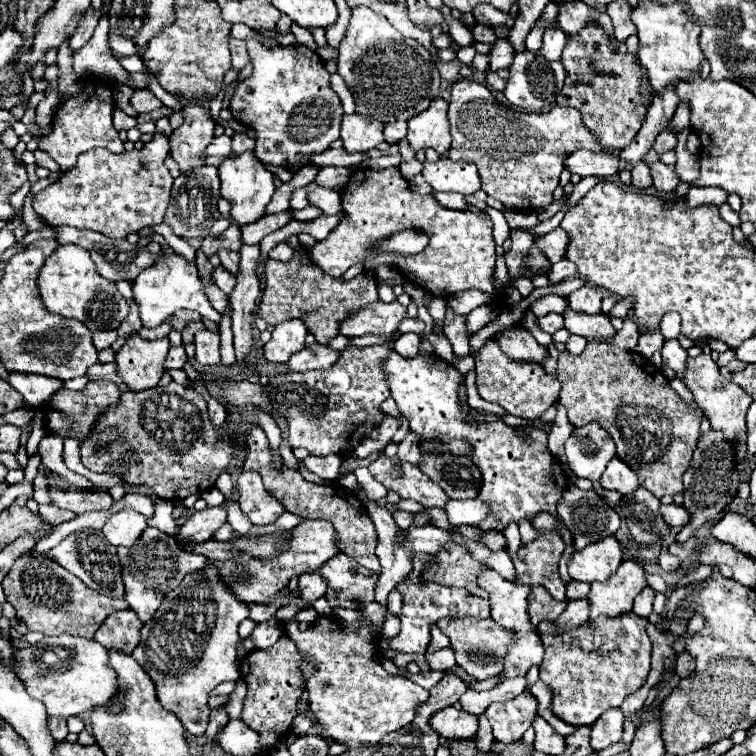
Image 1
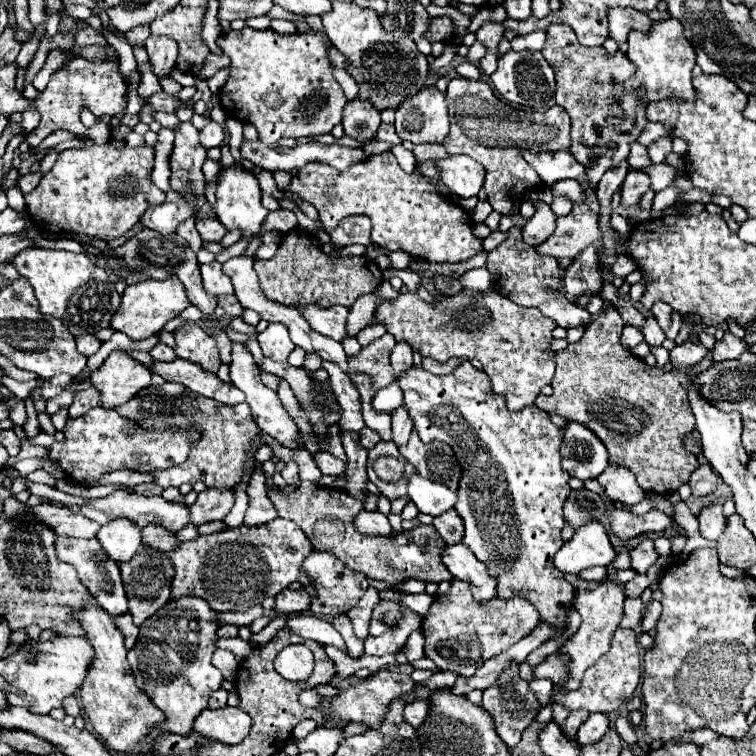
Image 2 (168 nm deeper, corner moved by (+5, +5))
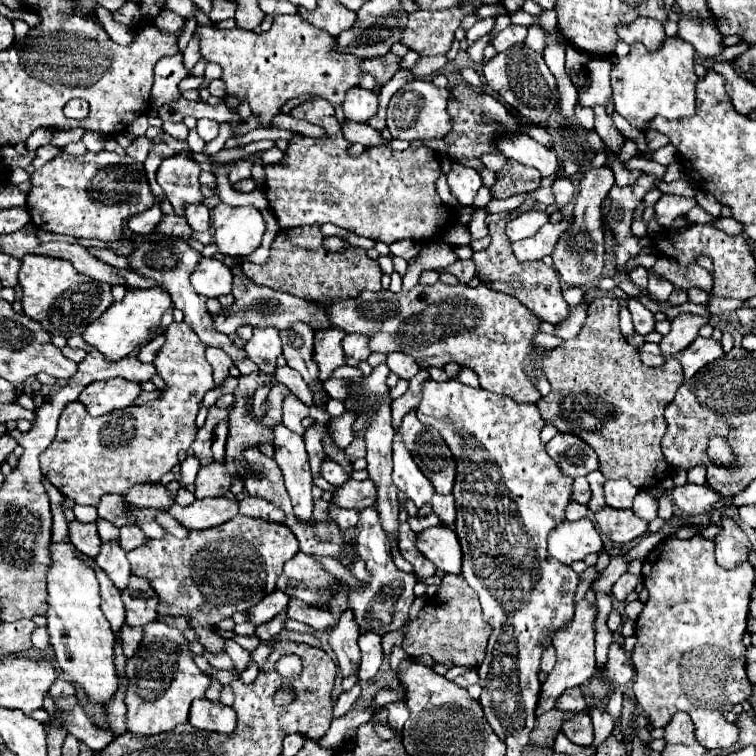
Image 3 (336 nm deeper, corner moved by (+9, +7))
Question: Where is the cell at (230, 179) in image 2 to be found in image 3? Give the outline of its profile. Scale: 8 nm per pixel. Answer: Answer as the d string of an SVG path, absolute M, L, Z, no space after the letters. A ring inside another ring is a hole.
M217 206L213 210L215 246L223 256L247 258L259 248L261 236L265 232L263 216L257 208L231 208Z

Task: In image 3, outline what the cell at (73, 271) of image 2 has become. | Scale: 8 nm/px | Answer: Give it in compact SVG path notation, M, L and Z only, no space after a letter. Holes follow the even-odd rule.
M27 254L21 262L19 286L23 290L23 298L21 298L23 312L29 318L41 322L43 330L47 330L49 334L63 336L63 338L81 336L83 330L113 304L109 284L99 284L79 274L71 266L71 262L49 258L49 256Z

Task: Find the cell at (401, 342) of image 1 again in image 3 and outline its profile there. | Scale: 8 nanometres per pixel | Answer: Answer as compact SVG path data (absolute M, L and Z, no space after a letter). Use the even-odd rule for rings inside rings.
M399 352L387 356L387 366L391 368L391 372L395 372L399 378L405 378L405 380L411 380L419 372L417 362L411 356L399 354Z

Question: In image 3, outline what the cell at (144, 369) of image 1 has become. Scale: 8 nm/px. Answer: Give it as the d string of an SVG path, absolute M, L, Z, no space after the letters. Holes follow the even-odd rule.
M111 378L93 382L79 394L77 400L91 416L103 416L107 412L131 406L139 392L141 388L135 382L129 382L125 378Z

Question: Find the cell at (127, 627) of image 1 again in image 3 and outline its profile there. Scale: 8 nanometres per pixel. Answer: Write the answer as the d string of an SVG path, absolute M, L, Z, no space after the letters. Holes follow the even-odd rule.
M123 626L121 630L121 638L123 638L123 650L125 650L125 656L127 658L133 658L135 650L139 648L141 644L141 638L143 638L143 628L131 628L131 626Z

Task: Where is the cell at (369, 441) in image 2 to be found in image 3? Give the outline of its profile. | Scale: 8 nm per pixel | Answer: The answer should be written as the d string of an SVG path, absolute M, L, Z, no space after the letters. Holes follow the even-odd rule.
M357 436L347 448L345 448L345 456L349 462L355 462L357 458L363 458L365 456L365 442L361 436Z

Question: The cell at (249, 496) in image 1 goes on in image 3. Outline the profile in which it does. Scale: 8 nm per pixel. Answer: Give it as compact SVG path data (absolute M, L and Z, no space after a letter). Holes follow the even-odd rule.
M247 496L245 500L239 502L239 506L241 506L241 514L243 516L251 516L251 518L261 518L261 520L285 524L283 510L277 508L277 506L273 506L271 502L263 500L263 498L251 498L251 496Z

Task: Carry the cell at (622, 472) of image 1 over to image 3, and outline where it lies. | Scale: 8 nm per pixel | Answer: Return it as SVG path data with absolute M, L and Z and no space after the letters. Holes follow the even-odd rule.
M627 478L605 482L605 500L607 500L607 506L611 508L617 508L617 510L631 508L635 494L637 494L637 488Z

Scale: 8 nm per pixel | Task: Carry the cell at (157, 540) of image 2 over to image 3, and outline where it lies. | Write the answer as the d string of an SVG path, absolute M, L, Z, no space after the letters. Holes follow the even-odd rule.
M125 526L125 528L121 528L119 538L117 538L119 546L123 546L125 552L129 552L129 550L141 546L143 540L145 540L145 534L143 534L137 526Z

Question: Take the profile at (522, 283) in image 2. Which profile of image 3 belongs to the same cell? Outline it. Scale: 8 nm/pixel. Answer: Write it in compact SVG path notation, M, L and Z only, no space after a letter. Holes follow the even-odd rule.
M499 220L489 226L489 238L491 244L473 254L473 262L477 268L477 278L485 284L491 286L497 292L505 292L513 298L517 298L523 306L527 306L537 318L543 322L555 324L561 322L567 316L567 302L561 296L561 286L559 286L559 274L545 262L519 262L511 250L511 242L505 234L505 220Z

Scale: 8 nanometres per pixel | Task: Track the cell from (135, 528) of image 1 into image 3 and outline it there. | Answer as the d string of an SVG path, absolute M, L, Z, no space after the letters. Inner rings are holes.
M117 542L101 544L101 552L95 558L95 564L111 578L115 588L125 590L129 586L131 568L129 568L129 562L127 562L123 548Z

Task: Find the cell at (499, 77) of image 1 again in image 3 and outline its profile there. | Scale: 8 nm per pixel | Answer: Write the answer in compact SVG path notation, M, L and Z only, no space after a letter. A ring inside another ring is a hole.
M485 34L485 36L477 38L477 40L467 48L469 56L471 56L475 62L483 62L483 50L485 50L485 46L487 46L489 42L491 42L491 34Z

